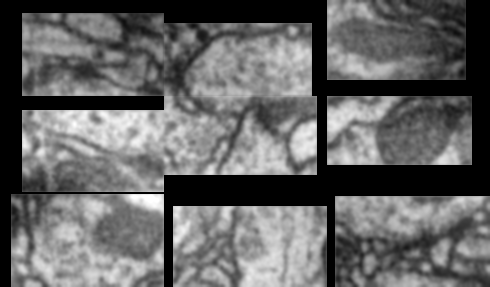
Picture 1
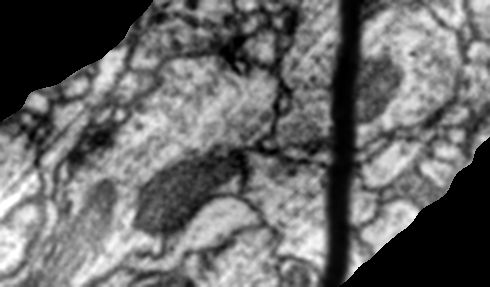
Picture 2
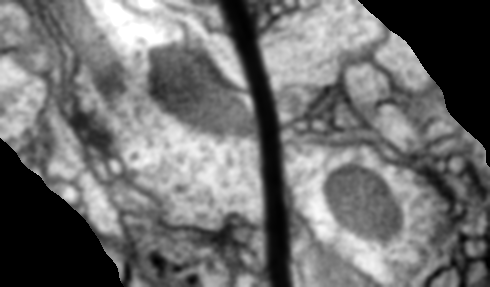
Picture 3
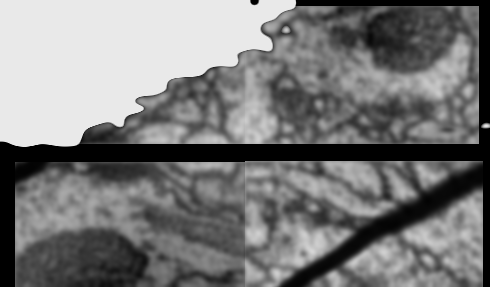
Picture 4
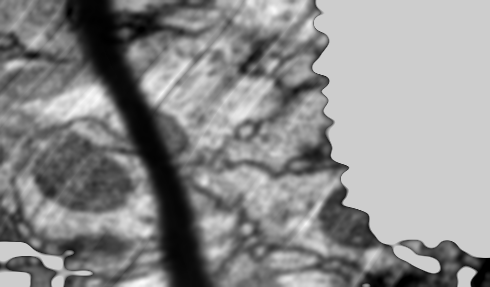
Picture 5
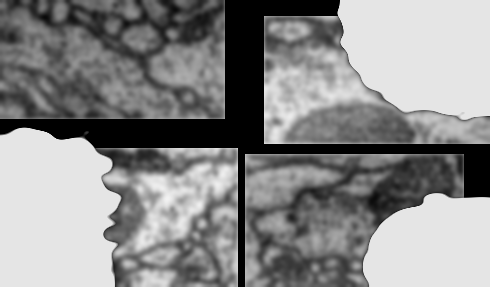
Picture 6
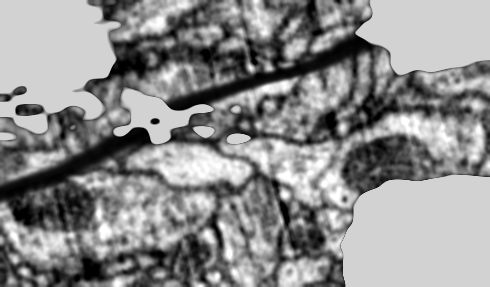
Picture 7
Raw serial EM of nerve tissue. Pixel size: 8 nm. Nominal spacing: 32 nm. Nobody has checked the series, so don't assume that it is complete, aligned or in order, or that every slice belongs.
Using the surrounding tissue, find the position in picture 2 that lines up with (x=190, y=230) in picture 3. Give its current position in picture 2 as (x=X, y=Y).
(x=191, y=54)

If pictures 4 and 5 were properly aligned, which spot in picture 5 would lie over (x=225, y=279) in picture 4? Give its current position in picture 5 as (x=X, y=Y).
(x=52, y=122)

